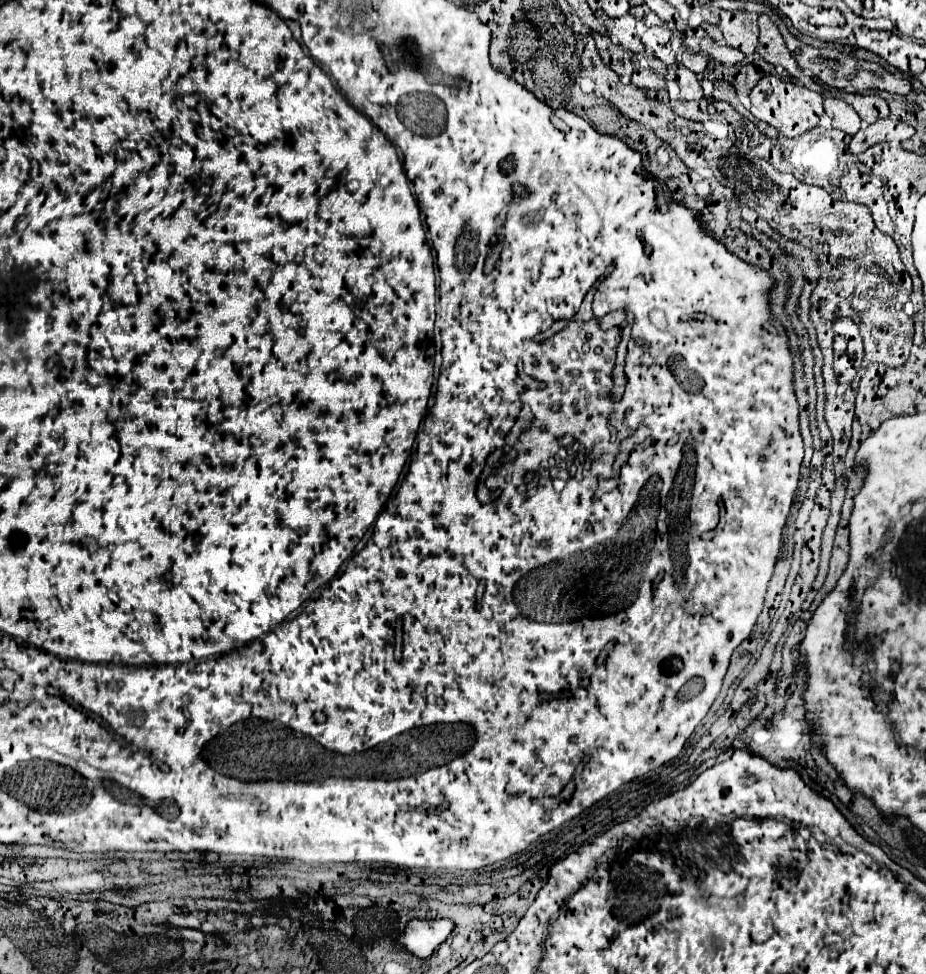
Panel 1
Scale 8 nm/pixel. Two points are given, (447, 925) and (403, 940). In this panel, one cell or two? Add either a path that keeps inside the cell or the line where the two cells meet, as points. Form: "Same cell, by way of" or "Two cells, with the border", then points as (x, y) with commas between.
Same cell, by way of (422, 938)

